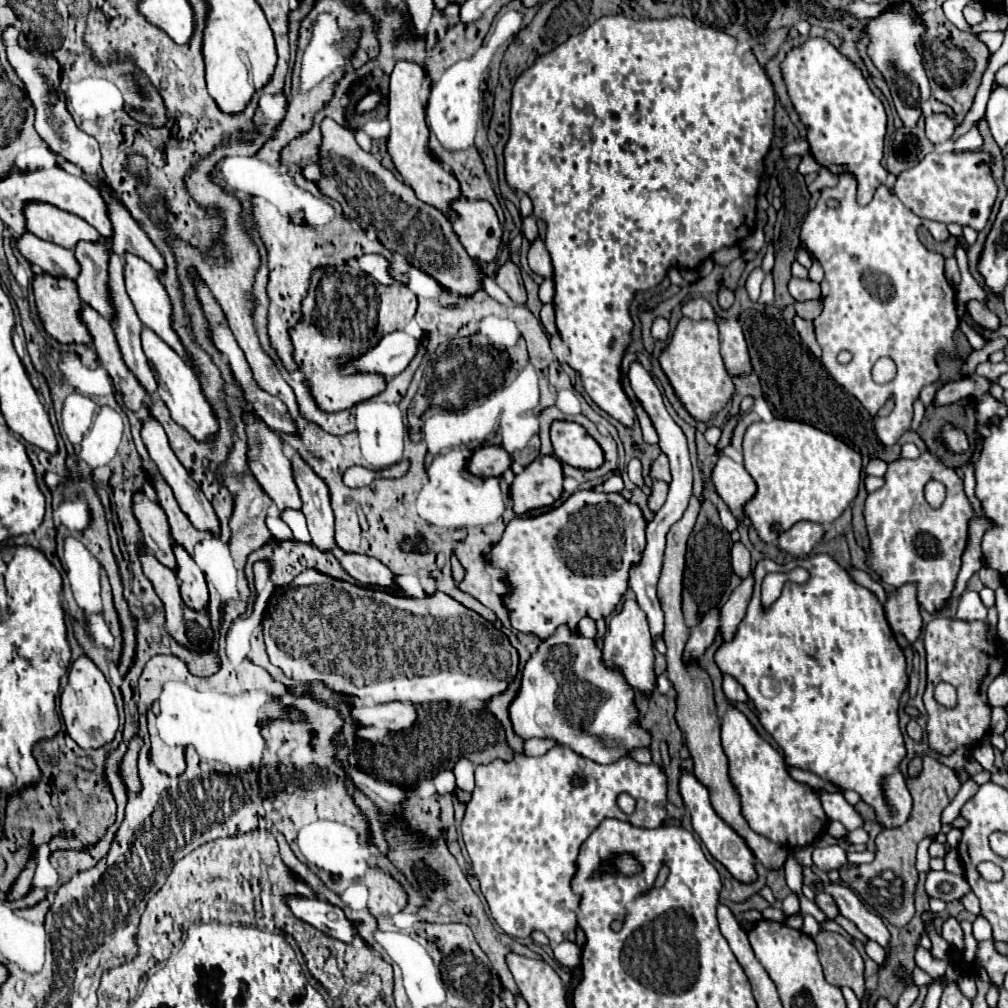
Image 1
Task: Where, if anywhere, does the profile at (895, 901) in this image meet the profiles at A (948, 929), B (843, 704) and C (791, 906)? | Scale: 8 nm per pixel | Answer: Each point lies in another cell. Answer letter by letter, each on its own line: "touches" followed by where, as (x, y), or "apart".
A: apart
B: touches (909, 811)
C: apart

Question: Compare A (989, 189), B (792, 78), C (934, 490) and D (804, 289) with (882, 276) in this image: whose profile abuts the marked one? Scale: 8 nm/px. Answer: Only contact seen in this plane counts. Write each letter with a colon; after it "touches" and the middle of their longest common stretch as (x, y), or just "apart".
A: touches (907, 206)
B: touches (856, 189)
C: apart
D: touches (820, 292)

